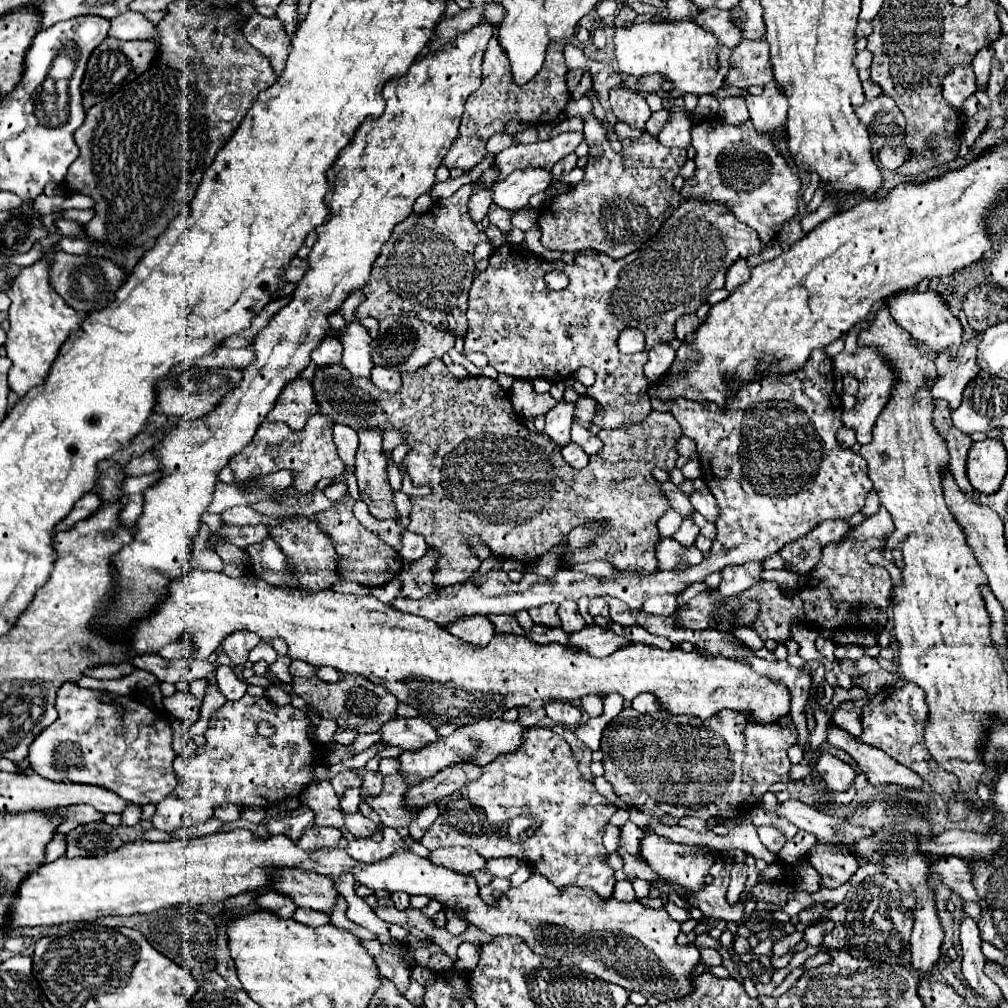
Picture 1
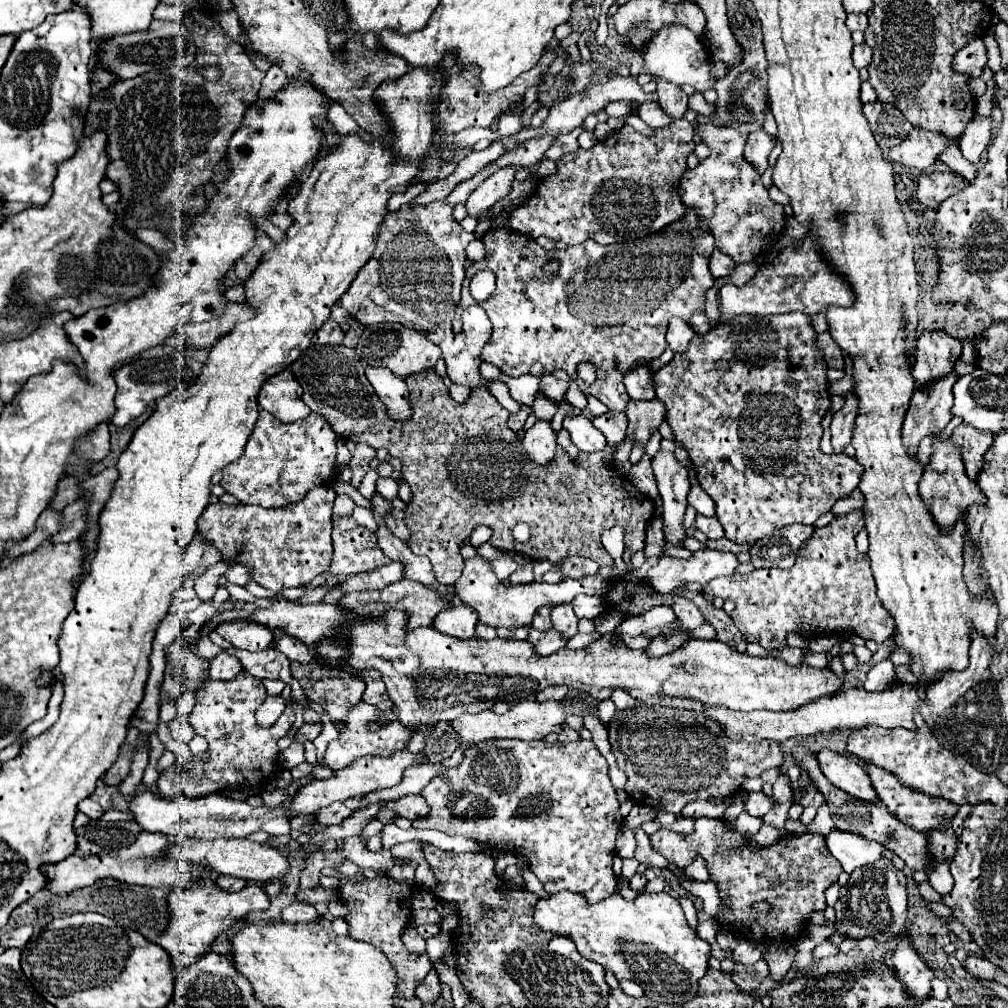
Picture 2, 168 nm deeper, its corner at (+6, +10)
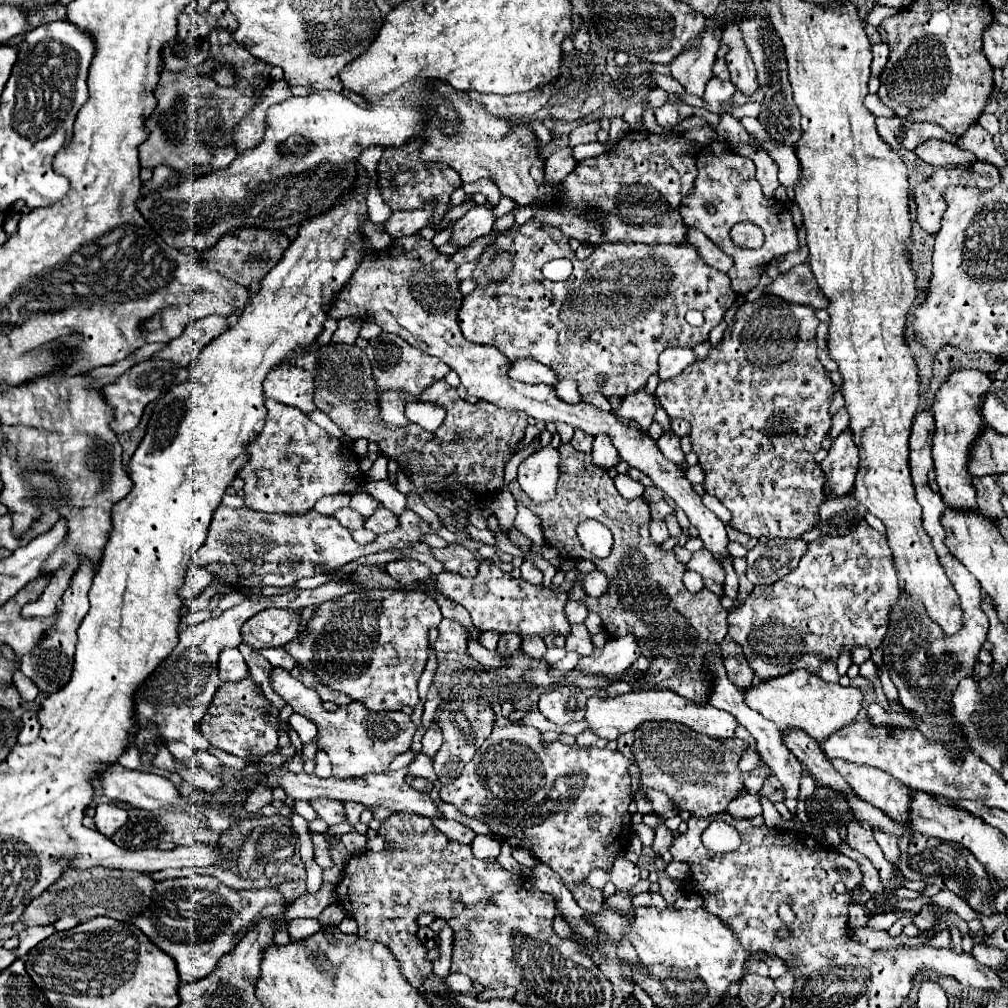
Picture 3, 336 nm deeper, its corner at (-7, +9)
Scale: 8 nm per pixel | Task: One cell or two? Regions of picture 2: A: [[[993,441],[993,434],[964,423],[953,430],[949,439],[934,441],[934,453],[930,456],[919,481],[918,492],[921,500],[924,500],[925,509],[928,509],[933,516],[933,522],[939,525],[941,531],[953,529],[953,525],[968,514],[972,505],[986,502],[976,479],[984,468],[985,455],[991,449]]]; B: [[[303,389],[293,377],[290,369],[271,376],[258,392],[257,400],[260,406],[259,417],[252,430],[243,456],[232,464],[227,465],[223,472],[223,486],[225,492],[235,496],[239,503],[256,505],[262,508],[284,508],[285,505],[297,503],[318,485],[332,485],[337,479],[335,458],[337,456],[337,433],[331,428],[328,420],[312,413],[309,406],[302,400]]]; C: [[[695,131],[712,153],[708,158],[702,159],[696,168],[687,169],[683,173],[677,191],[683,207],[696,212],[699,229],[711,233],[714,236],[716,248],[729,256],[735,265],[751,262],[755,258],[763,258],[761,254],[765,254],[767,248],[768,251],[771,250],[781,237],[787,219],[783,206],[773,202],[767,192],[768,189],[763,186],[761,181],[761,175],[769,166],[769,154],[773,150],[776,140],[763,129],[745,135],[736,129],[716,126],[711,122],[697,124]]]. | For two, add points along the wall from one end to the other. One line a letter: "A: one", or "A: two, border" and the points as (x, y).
A: two, border (949, 439), (960, 450), (960, 458), (966, 475), (975, 481)
B: two, border (260, 409), (268, 411), (285, 422), (312, 413)
C: two, border (748, 135), (742, 155), (760, 175)

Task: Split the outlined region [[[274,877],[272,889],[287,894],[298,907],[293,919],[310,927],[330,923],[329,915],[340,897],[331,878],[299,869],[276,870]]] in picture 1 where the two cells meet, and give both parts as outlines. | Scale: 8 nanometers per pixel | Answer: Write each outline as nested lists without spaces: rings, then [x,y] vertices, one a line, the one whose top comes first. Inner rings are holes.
[[[280,869],[274,873],[272,889],[287,894],[297,907],[331,914],[340,897],[335,882],[315,872],[299,869]]]
[[[298,907],[293,914],[293,919],[306,926],[319,927],[330,923],[329,915],[325,912]]]

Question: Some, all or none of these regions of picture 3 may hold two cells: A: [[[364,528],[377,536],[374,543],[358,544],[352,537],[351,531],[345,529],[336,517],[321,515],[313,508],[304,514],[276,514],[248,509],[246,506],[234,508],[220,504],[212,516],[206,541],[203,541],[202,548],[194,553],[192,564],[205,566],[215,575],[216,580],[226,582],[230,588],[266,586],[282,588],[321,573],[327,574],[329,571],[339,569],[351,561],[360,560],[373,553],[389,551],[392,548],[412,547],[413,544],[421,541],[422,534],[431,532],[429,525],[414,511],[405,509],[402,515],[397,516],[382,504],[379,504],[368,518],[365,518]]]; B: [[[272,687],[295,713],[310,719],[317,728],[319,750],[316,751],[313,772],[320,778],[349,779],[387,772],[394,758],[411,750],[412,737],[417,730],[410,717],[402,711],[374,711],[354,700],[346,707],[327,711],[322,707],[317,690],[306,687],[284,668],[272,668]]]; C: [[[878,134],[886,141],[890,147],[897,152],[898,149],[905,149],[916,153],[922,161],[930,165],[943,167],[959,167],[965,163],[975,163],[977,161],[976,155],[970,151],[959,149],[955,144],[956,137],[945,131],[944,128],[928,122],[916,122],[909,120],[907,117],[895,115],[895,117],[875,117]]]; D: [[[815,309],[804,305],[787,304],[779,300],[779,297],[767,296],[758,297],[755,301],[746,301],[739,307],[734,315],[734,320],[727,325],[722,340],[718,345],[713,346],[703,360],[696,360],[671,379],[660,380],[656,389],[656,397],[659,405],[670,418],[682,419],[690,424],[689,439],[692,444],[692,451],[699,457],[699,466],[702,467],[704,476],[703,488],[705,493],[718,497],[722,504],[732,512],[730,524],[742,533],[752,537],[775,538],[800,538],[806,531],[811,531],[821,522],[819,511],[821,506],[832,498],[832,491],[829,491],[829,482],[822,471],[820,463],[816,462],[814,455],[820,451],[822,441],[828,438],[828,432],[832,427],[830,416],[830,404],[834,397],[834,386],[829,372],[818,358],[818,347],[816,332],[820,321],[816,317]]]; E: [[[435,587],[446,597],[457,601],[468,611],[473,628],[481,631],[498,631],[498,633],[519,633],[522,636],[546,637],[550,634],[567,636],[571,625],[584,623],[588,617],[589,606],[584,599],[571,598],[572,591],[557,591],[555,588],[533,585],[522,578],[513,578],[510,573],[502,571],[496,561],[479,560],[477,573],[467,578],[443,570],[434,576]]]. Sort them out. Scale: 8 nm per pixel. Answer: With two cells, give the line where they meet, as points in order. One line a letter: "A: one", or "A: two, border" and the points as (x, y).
A: two, border (399, 516), (400, 527), (397, 531), (380, 533), (377, 536)
B: two, border (319, 749), (321, 748), (327, 754), (332, 775)
C: two, border (954, 144), (945, 140), (931, 138), (924, 141), (915, 151)
D: one
E: two, border (571, 599), (564, 607), (566, 618), (571, 624)

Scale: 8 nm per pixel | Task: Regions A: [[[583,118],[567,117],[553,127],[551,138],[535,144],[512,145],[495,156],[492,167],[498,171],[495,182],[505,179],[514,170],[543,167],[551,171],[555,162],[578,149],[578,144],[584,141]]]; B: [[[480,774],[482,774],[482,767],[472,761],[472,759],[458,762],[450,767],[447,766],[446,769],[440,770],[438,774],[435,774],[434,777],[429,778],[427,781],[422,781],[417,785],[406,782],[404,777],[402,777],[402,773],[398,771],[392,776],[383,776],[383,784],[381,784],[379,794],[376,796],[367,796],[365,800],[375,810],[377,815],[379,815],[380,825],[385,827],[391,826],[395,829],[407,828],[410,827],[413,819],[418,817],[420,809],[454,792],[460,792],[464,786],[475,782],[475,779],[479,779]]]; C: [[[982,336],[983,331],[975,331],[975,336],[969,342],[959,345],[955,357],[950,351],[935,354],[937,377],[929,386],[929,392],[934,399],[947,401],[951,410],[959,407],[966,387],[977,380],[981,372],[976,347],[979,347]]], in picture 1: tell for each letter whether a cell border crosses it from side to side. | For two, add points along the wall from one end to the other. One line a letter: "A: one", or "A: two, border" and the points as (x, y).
A: two, border (582, 133), (563, 131), (551, 137)
B: two, border (414, 785), (405, 793), (404, 800), (409, 808), (419, 809)
C: one

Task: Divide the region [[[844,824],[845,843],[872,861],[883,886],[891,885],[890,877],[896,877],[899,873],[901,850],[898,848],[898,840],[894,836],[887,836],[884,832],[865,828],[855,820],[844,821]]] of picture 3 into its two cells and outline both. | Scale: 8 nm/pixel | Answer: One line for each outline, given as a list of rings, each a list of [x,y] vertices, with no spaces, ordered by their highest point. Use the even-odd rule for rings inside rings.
[[[855,820],[844,821],[844,824],[846,828],[845,843],[851,849],[856,849],[856,851],[859,851],[862,855],[866,855],[872,861],[873,866],[879,873],[883,886],[888,887],[891,885],[892,881],[890,881],[890,877],[896,877],[897,874],[884,858],[882,848],[878,846],[878,842],[876,842],[873,835],[874,830],[861,826]]]
[[[874,831],[873,835],[876,842],[878,842],[878,846],[882,848],[884,858],[893,867],[893,871],[898,874],[898,862],[901,856],[901,850],[898,848],[898,840],[894,836],[887,836],[884,832]]]

